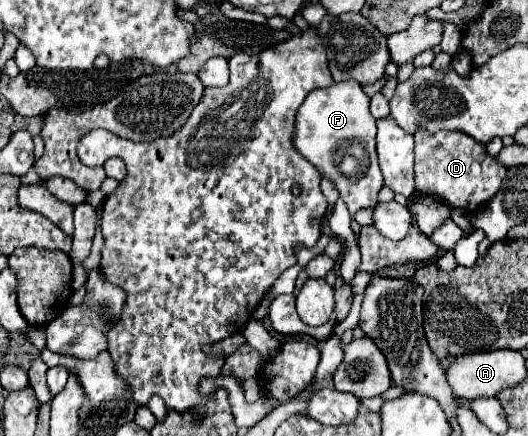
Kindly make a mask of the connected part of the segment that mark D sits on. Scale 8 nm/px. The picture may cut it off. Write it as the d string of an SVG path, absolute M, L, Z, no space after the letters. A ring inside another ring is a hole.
M426 129L414 133L414 193L440 197L446 203L464 209L468 215L474 215L478 207L496 197L500 183L506 177L506 169L486 153L482 143L464 135L466 133L462 131L444 129L438 131L438 137L436 133L426 133Z

